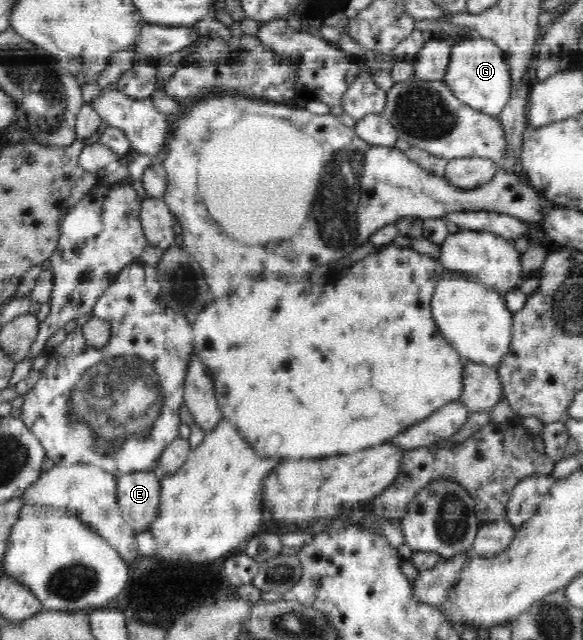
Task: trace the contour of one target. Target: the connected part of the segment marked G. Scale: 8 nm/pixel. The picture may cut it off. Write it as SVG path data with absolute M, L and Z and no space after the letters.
M480 36L455 39L450 52L450 61L443 82L452 93L482 113L498 117L511 98L509 64L503 49L494 41Z

